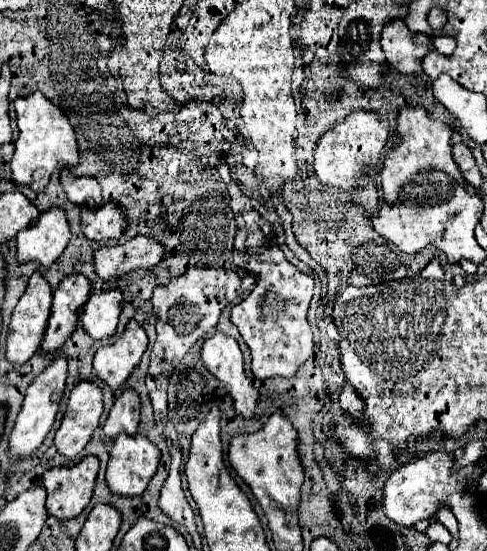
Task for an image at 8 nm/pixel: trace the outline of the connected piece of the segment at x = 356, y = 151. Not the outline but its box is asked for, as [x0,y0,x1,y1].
[313,110,389,214]

